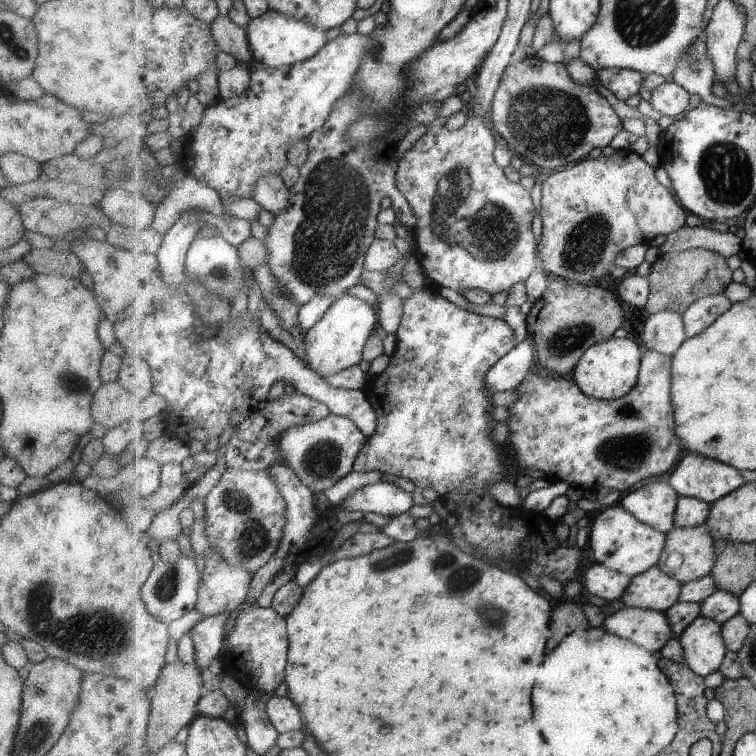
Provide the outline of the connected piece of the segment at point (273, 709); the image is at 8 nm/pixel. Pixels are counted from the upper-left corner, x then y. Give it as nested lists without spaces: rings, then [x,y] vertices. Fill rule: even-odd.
[[[273,695],[268,700],[266,708],[271,722],[280,735],[304,729],[305,721],[302,718],[302,713],[289,696],[279,698]]]

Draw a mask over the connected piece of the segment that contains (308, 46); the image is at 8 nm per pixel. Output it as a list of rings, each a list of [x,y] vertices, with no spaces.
[[[271,9],[265,15],[255,18],[247,27],[254,58],[268,68],[291,67],[296,63],[314,58],[328,43],[326,29],[319,29],[307,21],[298,20],[280,11]]]

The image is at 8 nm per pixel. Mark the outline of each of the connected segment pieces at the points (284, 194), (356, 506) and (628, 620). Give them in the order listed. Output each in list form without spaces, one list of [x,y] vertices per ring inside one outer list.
[[[267,171],[257,180],[253,199],[275,216],[288,205],[290,189],[279,173]]]
[[[380,481],[357,490],[334,510],[361,512],[364,516],[374,513],[393,518],[408,513],[414,504],[415,498],[411,492],[399,488],[397,484]]]
[[[625,606],[608,614],[603,628],[651,653],[661,652],[675,637],[665,613],[640,607]]]

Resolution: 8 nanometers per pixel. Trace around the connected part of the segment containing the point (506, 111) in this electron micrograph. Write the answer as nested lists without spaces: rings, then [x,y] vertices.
[[[536,56],[509,64],[492,103],[491,121],[498,138],[508,149],[523,156],[534,168],[555,171],[590,158],[593,150],[611,145],[624,130],[609,100],[599,94],[593,84],[581,85],[571,77],[565,63],[551,63]]]

